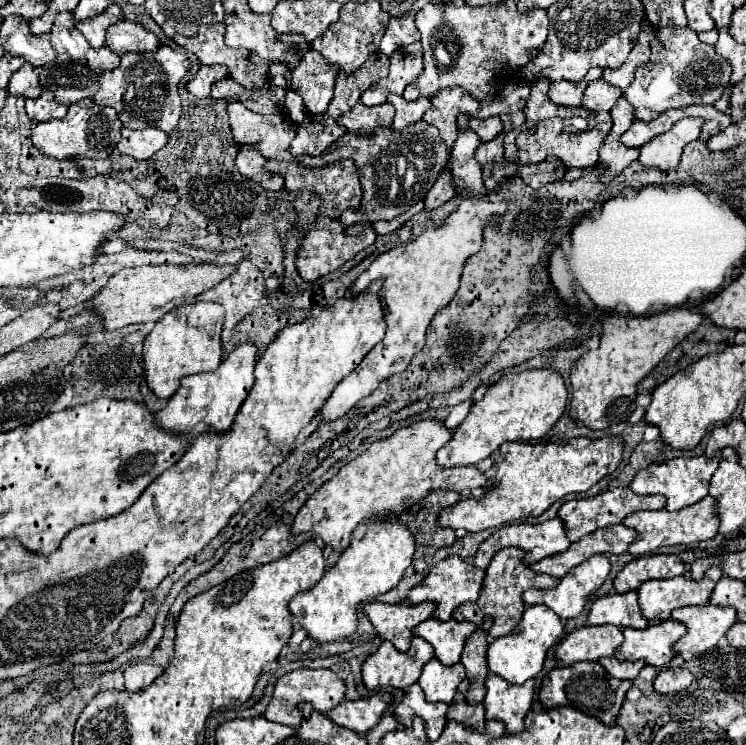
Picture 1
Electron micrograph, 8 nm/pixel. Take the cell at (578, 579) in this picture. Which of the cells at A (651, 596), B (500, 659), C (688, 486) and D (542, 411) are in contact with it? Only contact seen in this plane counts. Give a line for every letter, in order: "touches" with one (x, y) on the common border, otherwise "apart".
A: apart
B: touches (548, 608)
C: apart
D: apart

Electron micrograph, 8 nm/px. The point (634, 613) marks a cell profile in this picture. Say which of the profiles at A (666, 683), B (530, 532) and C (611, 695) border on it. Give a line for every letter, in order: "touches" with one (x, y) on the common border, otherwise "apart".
A: apart
B: apart
C: apart

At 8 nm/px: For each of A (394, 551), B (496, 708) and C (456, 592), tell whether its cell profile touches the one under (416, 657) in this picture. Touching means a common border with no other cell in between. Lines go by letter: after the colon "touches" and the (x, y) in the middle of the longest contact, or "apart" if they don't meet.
A: apart
B: apart
C: apart

